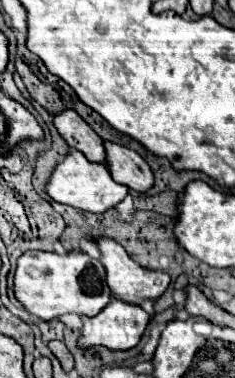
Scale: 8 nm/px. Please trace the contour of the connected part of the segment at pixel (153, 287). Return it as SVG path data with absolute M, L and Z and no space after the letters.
M107 237L99 239L99 251L111 293L127 303L139 305L143 299L157 299L171 281L167 273L153 273L131 261L125 249Z

